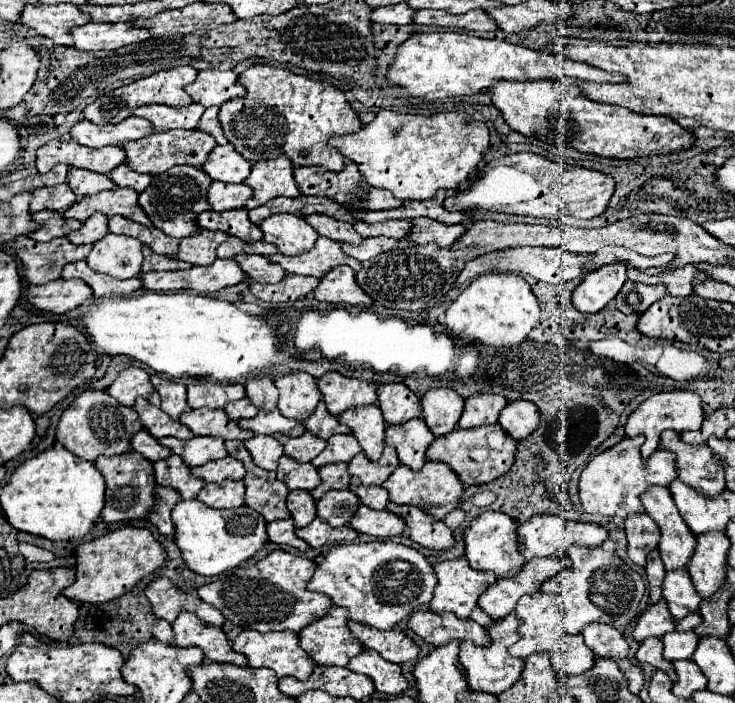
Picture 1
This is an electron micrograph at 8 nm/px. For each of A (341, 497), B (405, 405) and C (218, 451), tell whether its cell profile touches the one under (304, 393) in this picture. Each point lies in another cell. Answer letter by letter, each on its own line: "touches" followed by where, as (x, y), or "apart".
A: apart
B: apart
C: apart

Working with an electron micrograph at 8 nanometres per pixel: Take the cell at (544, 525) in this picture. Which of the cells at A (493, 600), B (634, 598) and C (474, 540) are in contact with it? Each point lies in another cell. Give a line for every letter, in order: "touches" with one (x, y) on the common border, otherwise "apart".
A: touches (544, 556)
B: touches (581, 546)
C: touches (517, 545)

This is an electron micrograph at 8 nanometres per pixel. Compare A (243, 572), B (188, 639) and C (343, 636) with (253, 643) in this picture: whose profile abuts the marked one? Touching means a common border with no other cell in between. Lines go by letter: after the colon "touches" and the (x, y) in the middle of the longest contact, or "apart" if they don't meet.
A: touches (270, 631)
B: touches (240, 653)
C: touches (304, 650)

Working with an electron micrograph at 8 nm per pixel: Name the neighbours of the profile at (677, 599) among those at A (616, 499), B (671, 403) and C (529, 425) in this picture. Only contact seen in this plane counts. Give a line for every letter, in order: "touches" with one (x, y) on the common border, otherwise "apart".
A: apart
B: apart
C: apart

